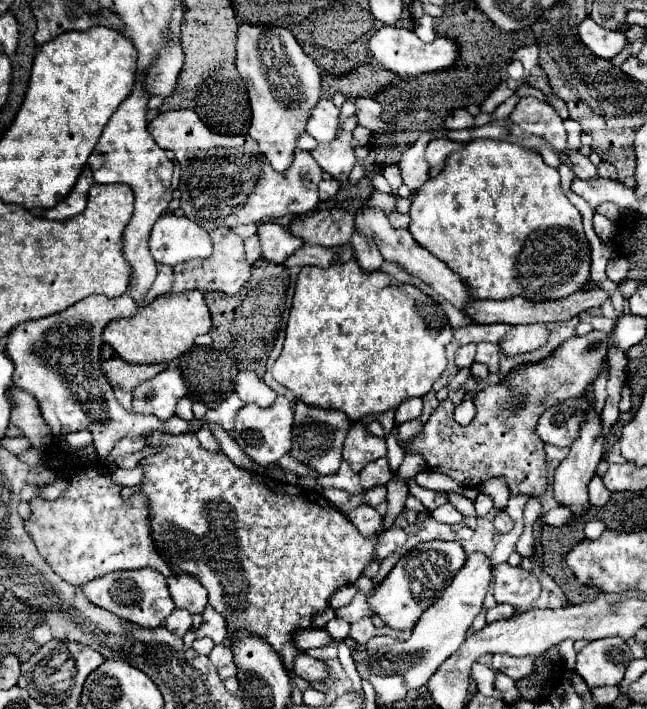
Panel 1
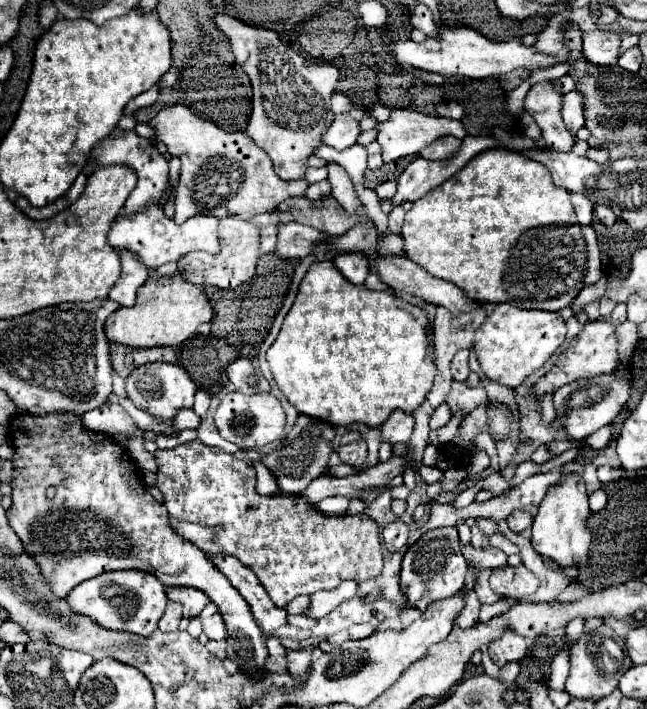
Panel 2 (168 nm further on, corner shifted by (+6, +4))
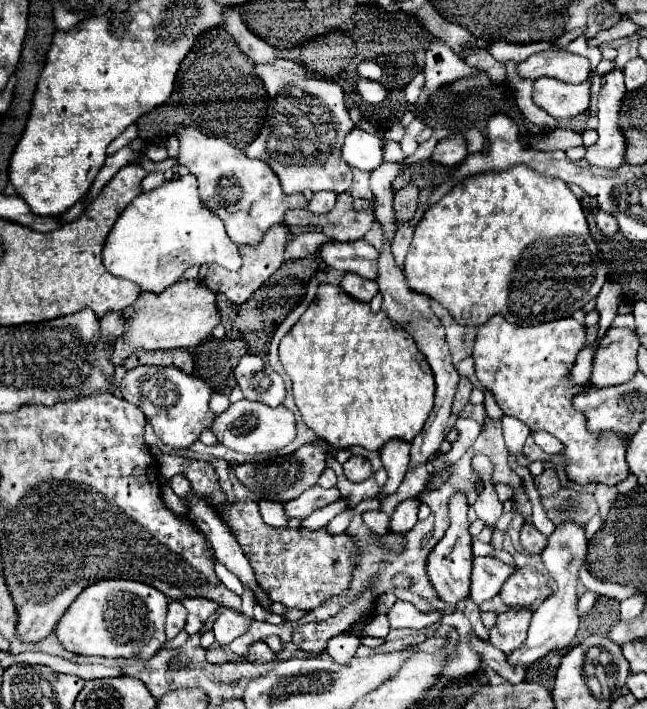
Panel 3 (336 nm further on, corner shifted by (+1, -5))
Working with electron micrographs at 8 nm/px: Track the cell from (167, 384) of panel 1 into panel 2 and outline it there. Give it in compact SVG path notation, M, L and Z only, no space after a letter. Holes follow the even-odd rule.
M154 362L144 364L132 372L126 380L126 394L136 404L136 408L146 410L152 416L160 416L164 420L172 420L180 408L192 408L196 384L190 380L186 370L178 364L166 364L166 362Z

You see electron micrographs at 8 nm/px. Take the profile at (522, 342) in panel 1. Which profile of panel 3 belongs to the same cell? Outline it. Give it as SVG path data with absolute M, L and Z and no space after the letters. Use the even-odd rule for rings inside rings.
M495 315L477 329L473 359L475 375L487 387L501 411L521 419L529 429L545 429L557 437L565 449L561 453L567 479L587 485L617 485L627 475L625 435L623 433L587 433L585 415L571 401L591 383L573 385L569 379L577 353L585 347L585 327L573 317L541 323L535 327L517 327Z

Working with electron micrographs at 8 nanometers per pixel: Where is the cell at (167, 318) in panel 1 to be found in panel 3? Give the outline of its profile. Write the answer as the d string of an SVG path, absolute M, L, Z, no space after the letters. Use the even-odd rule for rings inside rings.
M185 279L177 281L171 289L165 289L163 293L143 291L139 295L139 299L135 301L135 305L127 307L127 315L129 315L127 329L125 329L123 337L119 339L119 345L125 343L125 355L135 349L189 349L189 347L199 345L219 325L215 293L209 291L205 285L201 285L199 281L185 281Z

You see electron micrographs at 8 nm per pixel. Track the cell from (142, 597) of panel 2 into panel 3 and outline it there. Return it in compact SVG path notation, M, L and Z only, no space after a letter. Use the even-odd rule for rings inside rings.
M107 579L89 585L69 605L55 627L59 643L75 655L93 657L137 657L151 659L167 641L165 615L167 597L151 585L129 579Z

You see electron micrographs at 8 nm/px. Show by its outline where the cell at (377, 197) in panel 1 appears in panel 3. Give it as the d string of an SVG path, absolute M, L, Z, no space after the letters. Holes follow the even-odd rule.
M407 185L395 193L395 211L399 217L397 227L401 227L403 223L407 223L413 217L415 209L417 209L417 201L419 201L419 189L413 185Z

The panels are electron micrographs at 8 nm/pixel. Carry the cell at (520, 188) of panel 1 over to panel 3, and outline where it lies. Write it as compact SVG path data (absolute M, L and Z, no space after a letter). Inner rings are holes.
M515 165L509 167L505 171L489 171L489 173L479 173L475 177L465 179L461 185L457 185L451 193L447 193L437 205L433 205L425 217L419 221L419 225L415 227L413 233L413 241L405 259L405 281L407 287L415 293L427 295L431 299L435 299L437 303L441 303L455 321L459 321L459 325L467 325L467 327L479 327L483 325L489 317L493 315L503 315L507 321L511 321L513 325L539 325L539 323L547 323L547 321L555 321L555 319L563 319L563 317L571 317L577 309L583 309L591 299L595 299L605 283L605 275L597 271L595 265L595 257L597 249L595 243L589 235L589 227L587 227L587 219L585 213L581 209L579 199L571 193L571 189L567 187L567 183L563 183L561 179L549 177L549 175L539 175L533 169L527 169L527 165Z

